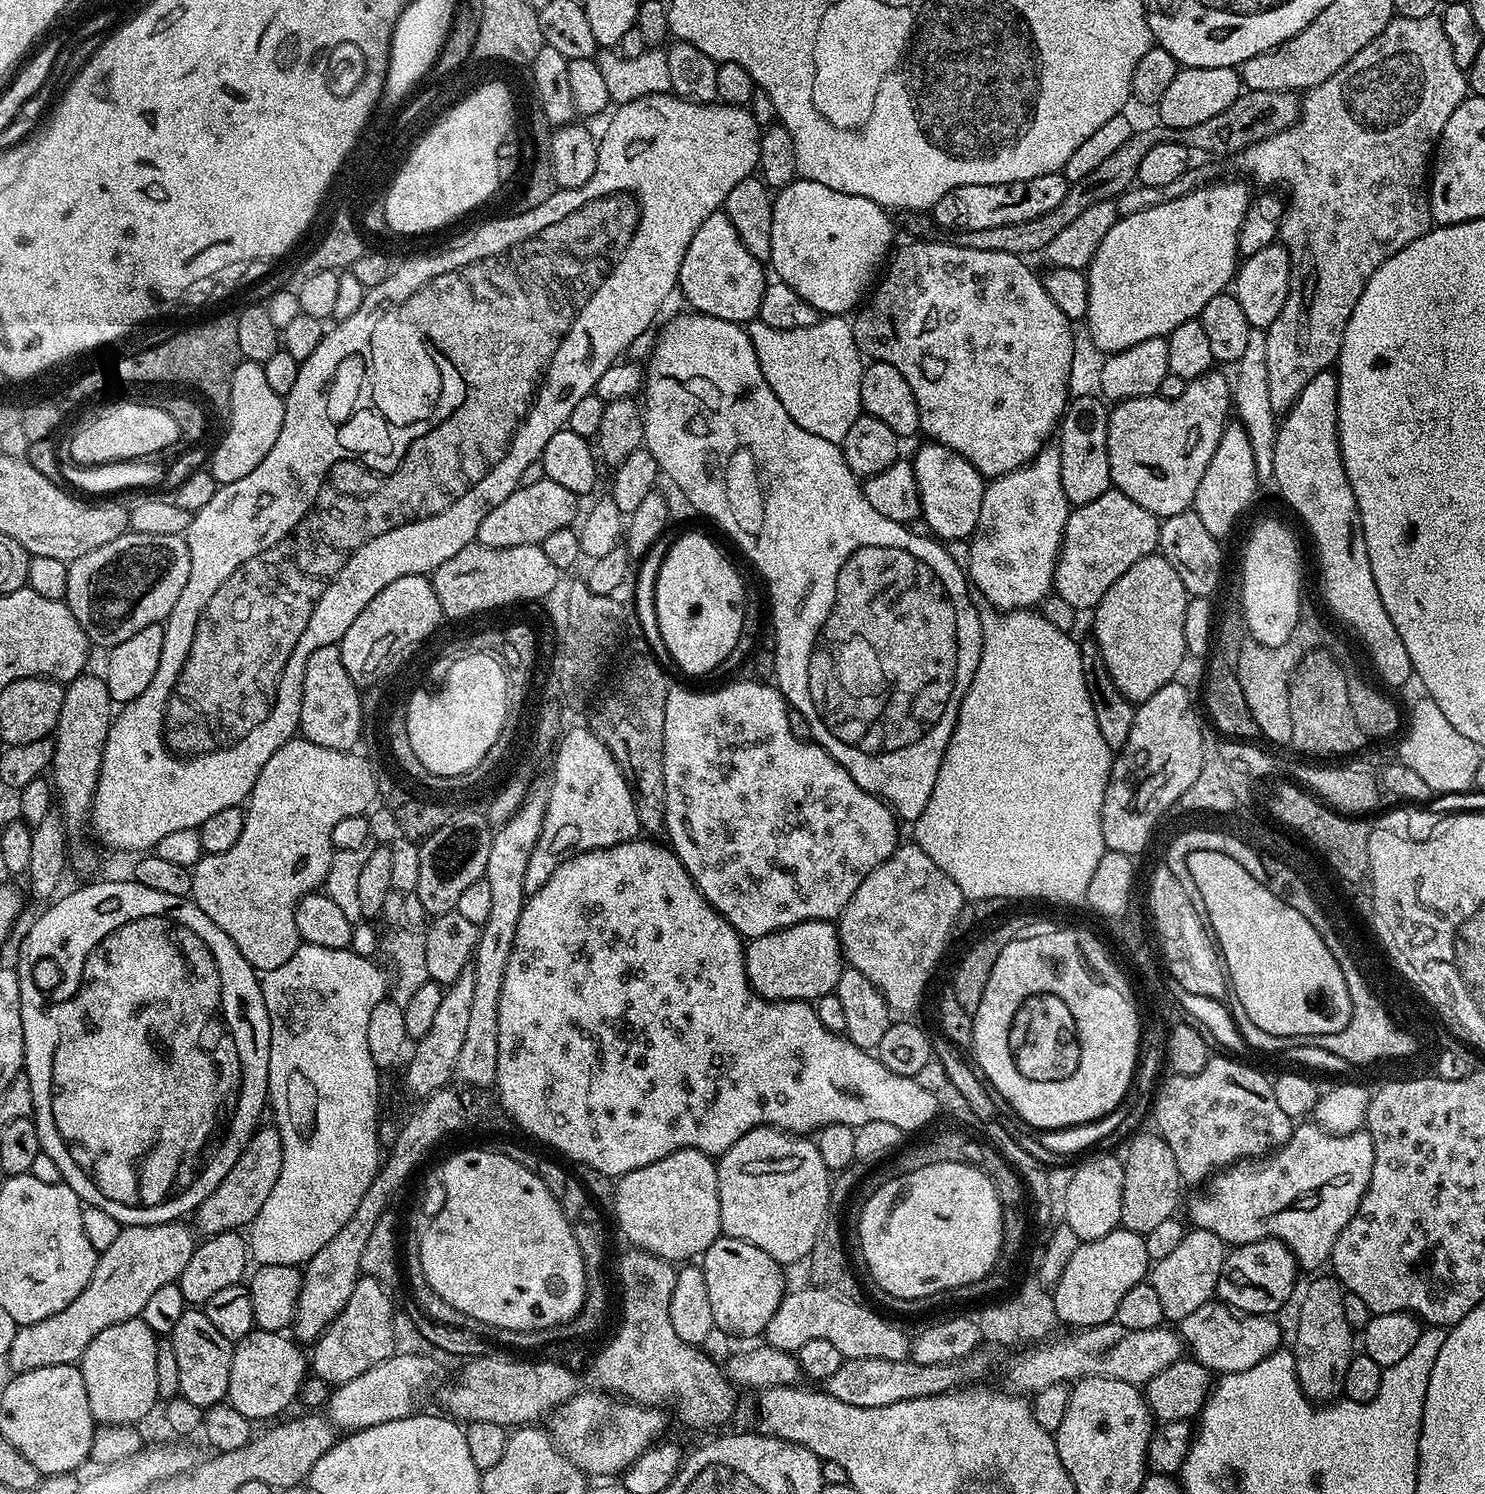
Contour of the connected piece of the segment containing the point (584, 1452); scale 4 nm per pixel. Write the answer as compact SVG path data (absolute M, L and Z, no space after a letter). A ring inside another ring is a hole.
M603 1390L591 1391L577 1391L554 1409L550 1416L550 1435L564 1456L589 1477L616 1478L649 1449L655 1436L663 1434L664 1416L660 1413L663 1411L656 1406L617 1398Z

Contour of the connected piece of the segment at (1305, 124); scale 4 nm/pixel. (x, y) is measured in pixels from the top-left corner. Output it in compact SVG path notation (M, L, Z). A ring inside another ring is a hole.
M1433 14L1426 18L1396 16L1378 34L1378 38L1362 46L1362 50L1358 50L1358 54L1354 54L1354 58L1350 58L1350 62L1346 62L1346 66L1342 66L1342 70L1338 70L1334 78L1326 78L1326 82L1307 89L1303 93L1300 116L1289 128L1236 153L1234 163L1249 176L1247 179L1253 185L1254 183L1281 184L1282 187L1288 188L1284 218L1278 229L1278 240L1290 254L1292 263L1290 290L1286 294L1286 306L1282 306L1282 314L1278 314L1278 318L1274 318L1274 322L1266 330L1265 362L1269 371L1270 403L1275 413L1287 412L1290 406L1294 406L1298 394L1302 394L1306 382L1314 378L1314 374L1329 371L1339 361L1342 338L1346 334L1350 314L1354 306L1358 306L1358 298L1362 298L1362 290L1368 279L1374 274L1374 270L1378 270L1382 262L1394 258L1398 250L1410 246L1410 242L1432 231L1434 221L1428 205L1430 157L1433 155L1446 122L1450 122L1450 114L1458 110L1458 106L1468 95L1468 77L1465 69L1460 68L1458 62L1454 62L1454 53L1450 50L1450 41L1446 39L1446 30L1442 30L1439 15Z

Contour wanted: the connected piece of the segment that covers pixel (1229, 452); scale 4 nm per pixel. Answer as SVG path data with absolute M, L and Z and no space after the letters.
M1229 423L1218 442L1218 450L1214 450L1214 458L1210 458L1210 466L1206 466L1206 474L1202 474L1202 486L1198 486L1192 508L1198 518L1202 518L1210 534L1225 538L1231 534L1236 519L1251 506L1256 496L1256 486L1258 479L1250 438L1241 423Z

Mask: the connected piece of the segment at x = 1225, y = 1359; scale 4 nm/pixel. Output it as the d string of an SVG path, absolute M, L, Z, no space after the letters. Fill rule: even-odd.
M1211 1300L1198 1306L1197 1310L1188 1314L1186 1318L1178 1322L1178 1334L1185 1347L1190 1348L1191 1357L1198 1363L1206 1366L1209 1371L1216 1374L1228 1375L1230 1373L1242 1373L1243 1370L1250 1370L1262 1361L1269 1354L1279 1351L1281 1347L1282 1332L1279 1326L1273 1321L1273 1317L1267 1316L1249 1316L1247 1314L1238 1315L1228 1307L1227 1304L1221 1304L1220 1301Z

